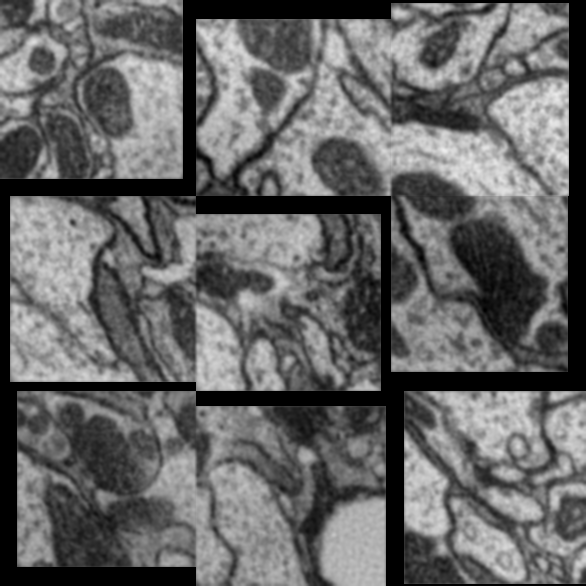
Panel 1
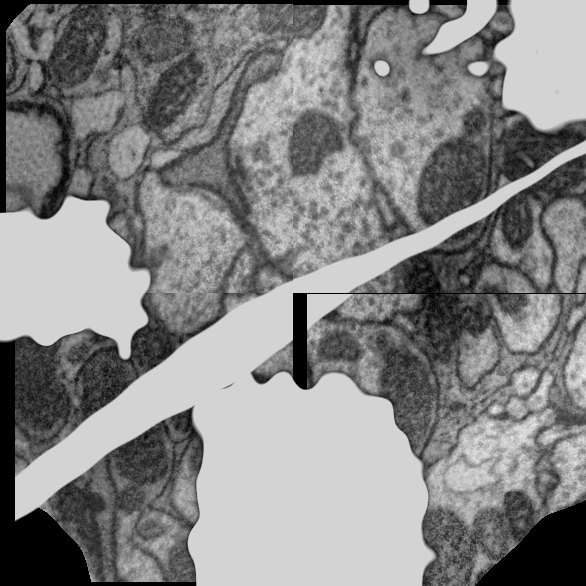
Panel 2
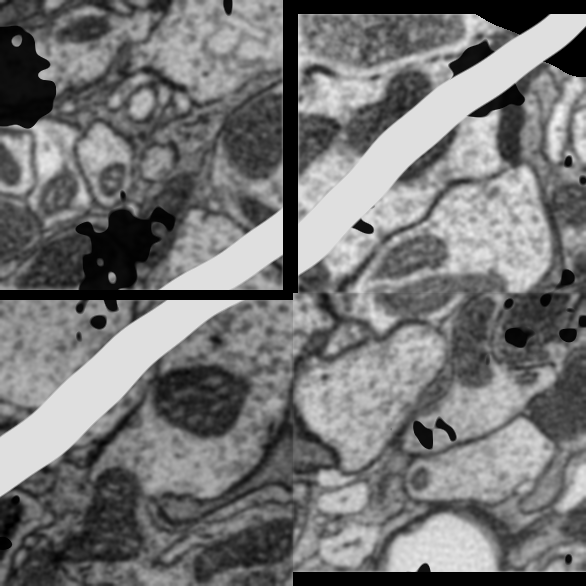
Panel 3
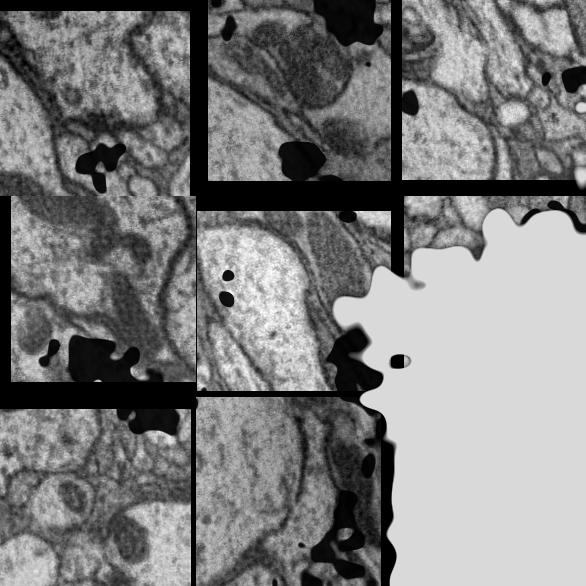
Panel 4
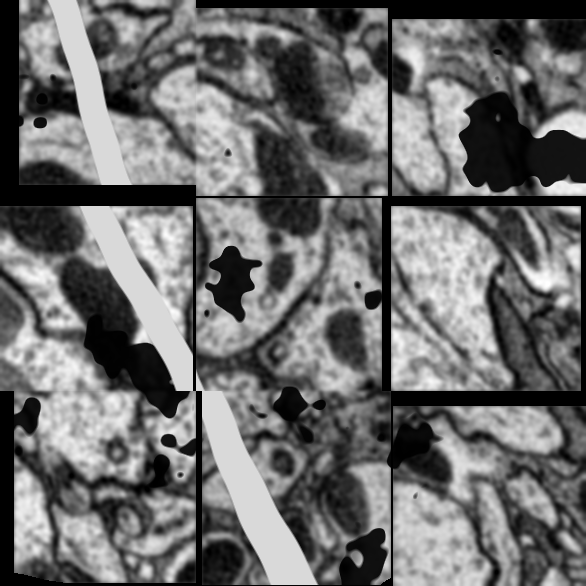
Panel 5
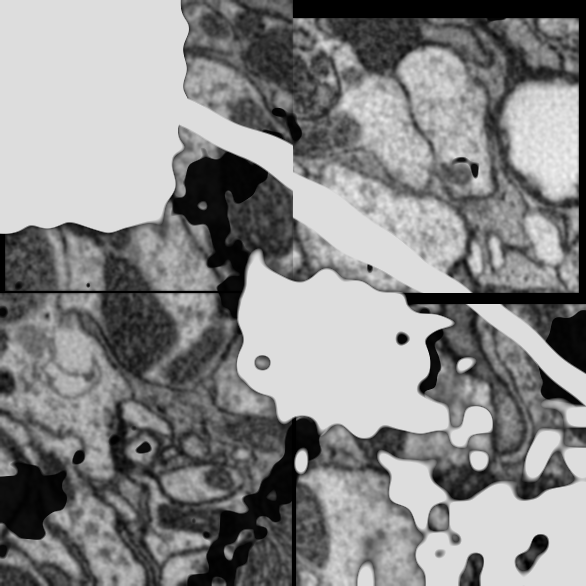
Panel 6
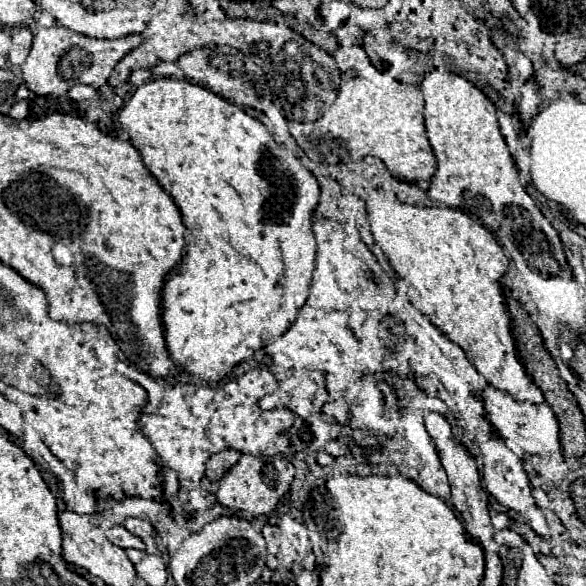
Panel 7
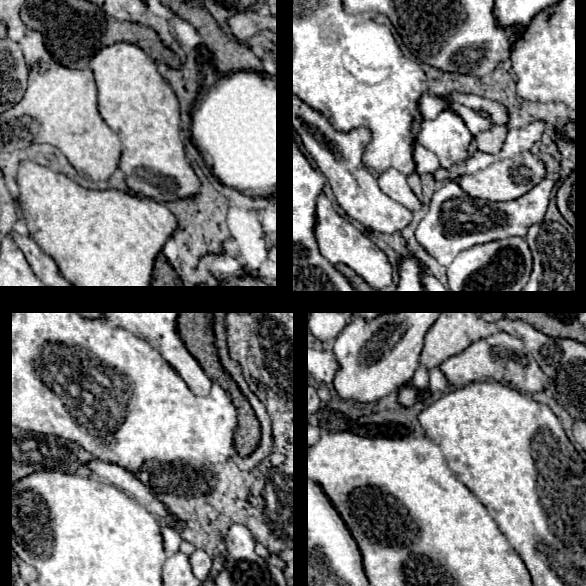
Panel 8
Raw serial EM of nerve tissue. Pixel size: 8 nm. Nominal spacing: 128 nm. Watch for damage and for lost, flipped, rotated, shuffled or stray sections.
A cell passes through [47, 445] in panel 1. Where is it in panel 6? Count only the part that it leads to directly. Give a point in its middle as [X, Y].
[197, 27]

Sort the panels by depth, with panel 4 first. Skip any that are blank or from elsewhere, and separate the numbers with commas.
4, 7, 5, 1, 8, 6, 3, 2

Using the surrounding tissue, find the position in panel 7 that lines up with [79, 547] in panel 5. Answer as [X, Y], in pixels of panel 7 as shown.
[80, 545]

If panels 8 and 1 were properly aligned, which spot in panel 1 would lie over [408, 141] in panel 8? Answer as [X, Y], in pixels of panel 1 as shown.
[530, 434]

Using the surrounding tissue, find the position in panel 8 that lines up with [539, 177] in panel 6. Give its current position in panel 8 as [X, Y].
[226, 167]

